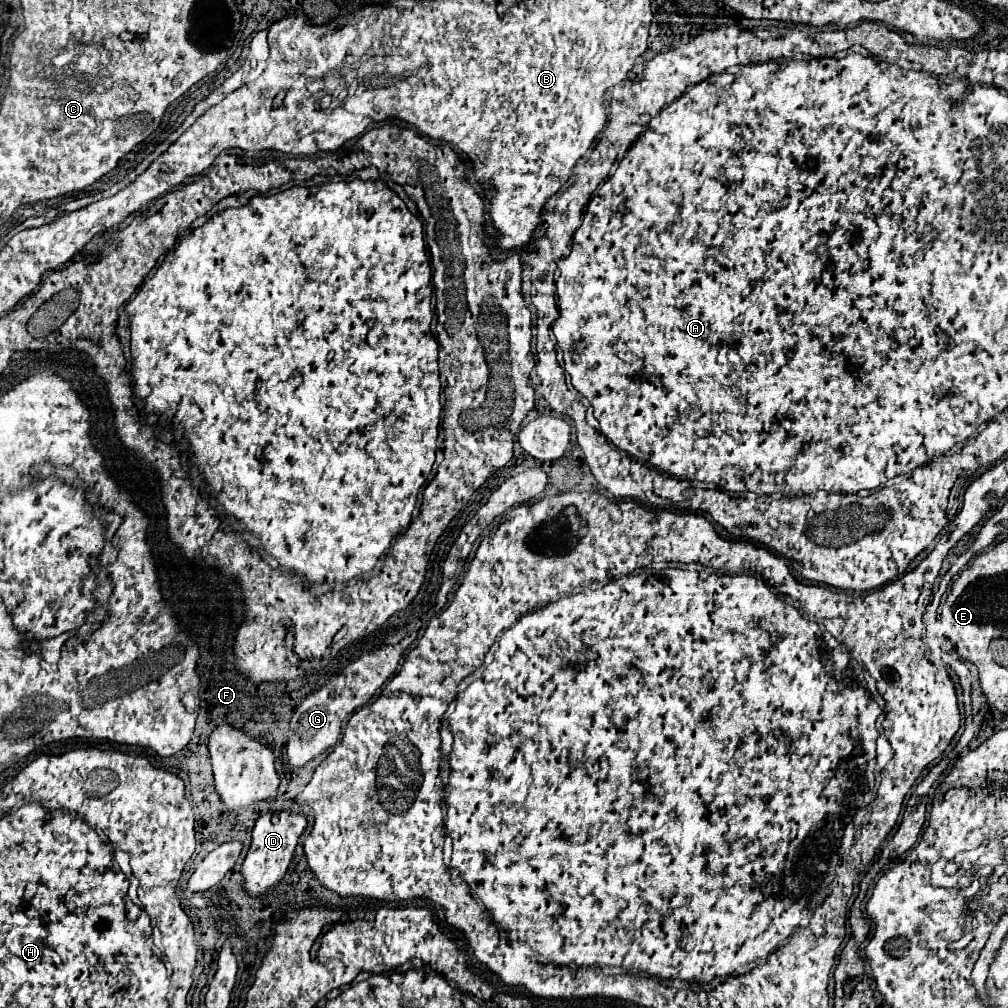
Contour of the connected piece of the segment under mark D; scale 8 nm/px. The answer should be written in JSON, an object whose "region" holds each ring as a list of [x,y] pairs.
{"region":[[[282,810],[282,812],[264,812],[256,820],[256,826],[252,830],[252,844],[248,850],[248,856],[242,864],[242,876],[244,876],[244,888],[251,896],[258,898],[264,896],[264,892],[270,886],[276,886],[278,880],[282,880],[288,872],[288,866],[294,856],[294,848],[298,844],[298,838],[302,836],[306,828],[306,816],[302,812]]]}

